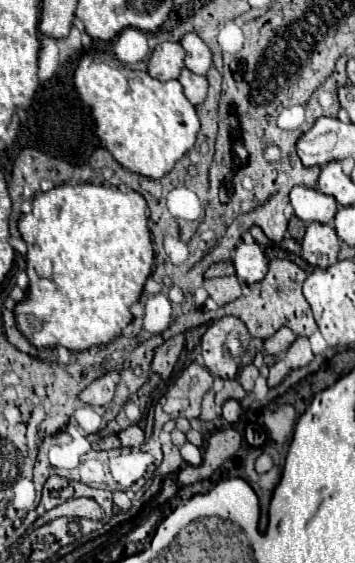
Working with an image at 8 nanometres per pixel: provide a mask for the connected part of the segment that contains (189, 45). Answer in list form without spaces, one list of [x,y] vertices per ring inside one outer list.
[[[186,34],[180,40],[182,48],[186,50],[186,58],[184,64],[188,70],[192,70],[194,74],[206,74],[208,68],[212,66],[212,54],[208,50],[208,46],[196,36],[196,34]]]

